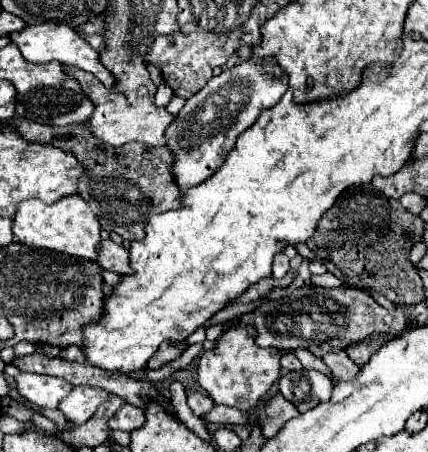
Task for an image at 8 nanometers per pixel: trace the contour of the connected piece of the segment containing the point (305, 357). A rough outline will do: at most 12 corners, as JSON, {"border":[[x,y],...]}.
{"border":[[295,348],[289,352],[299,358],[305,370],[319,370],[327,376],[323,360],[313,356],[305,348]]}

